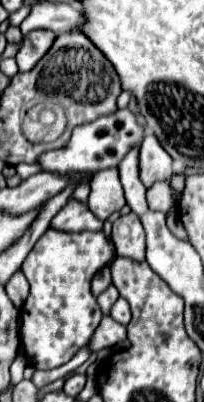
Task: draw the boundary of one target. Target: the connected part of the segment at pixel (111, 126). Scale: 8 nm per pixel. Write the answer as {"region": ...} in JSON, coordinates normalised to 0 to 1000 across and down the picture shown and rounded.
{"region":[[[574,274],[544,289],[495,289],[485,299],[456,299],[446,308],[397,308],[358,323],[358,338],[328,363],[289,373],[221,378],[191,393],[191,408],[230,428],[485,428],[515,418],[564,418],[583,413],[583,398],[623,383],[623,368],[642,358],[691,358],[711,338],[711,308],[681,299],[681,289],[642,284],[642,274]]]}

